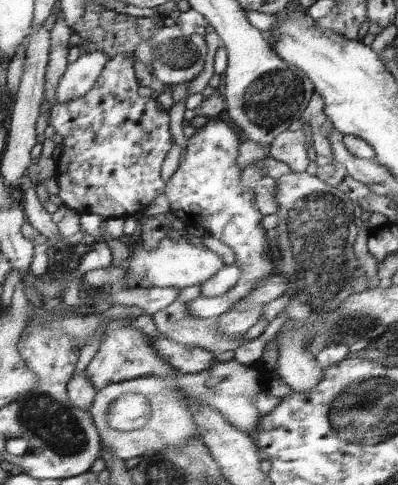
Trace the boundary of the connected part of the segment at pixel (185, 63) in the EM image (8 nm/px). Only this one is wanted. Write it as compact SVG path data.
M164 27L151 40L139 44L135 58L148 63L154 69L155 77L165 85L188 84L202 71L205 64L206 46L202 36L190 30L174 27Z

